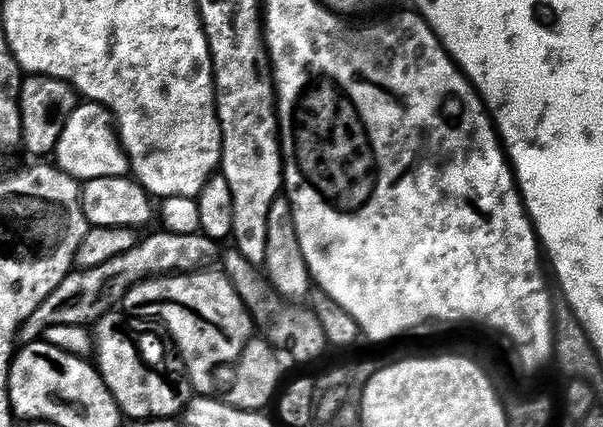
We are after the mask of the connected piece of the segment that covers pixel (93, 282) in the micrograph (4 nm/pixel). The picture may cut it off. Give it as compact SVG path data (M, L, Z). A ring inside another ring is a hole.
M162 229L158 234L149 234L138 241L131 252L123 252L123 256L115 256L115 260L109 260L107 264L101 264L99 268L90 270L74 269L68 274L27 316L27 320L21 325L21 331L17 334L17 342L28 344L38 341L53 325L77 325L86 328L92 327L103 315L118 309L124 303L125 294L133 286L139 285L156 276L172 276L176 273L196 273L200 269L210 269L220 257L218 241L209 238L205 234L192 234L191 236L178 236L175 233Z

